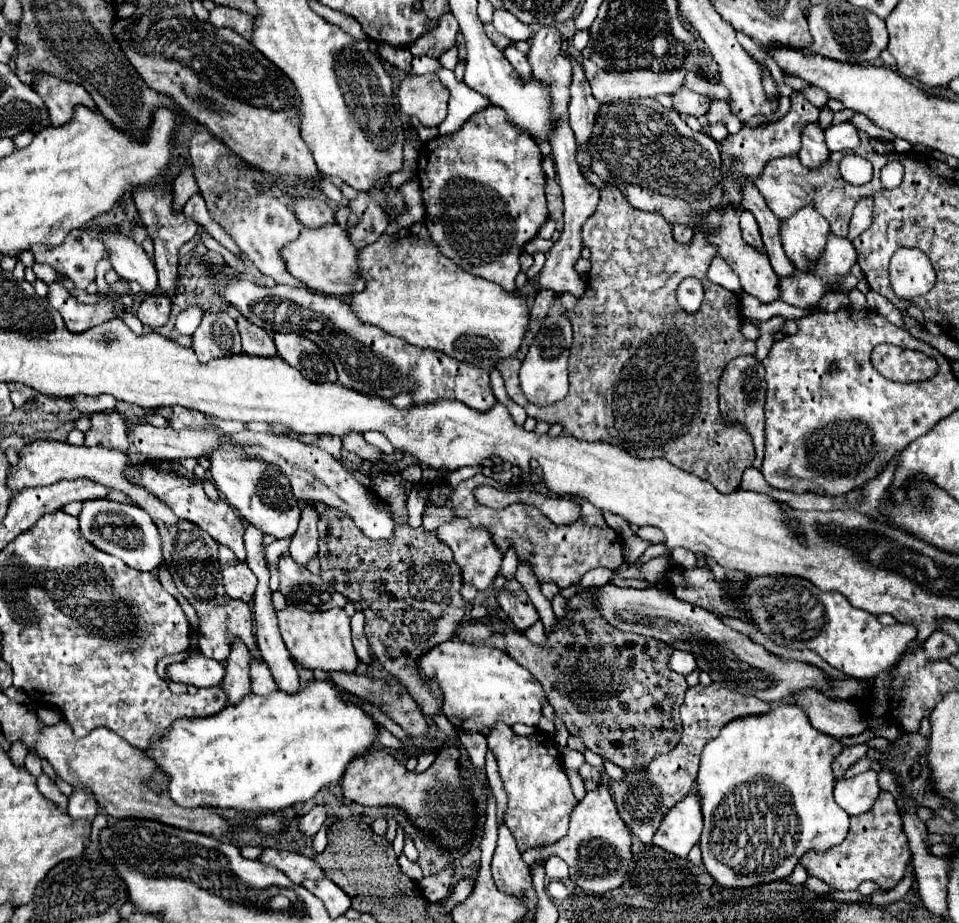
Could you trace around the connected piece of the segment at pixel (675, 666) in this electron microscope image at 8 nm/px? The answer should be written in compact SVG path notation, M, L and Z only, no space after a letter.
M673 651L669 657L669 669L673 669L675 673L681 673L681 675L689 675L695 671L695 659L691 653Z

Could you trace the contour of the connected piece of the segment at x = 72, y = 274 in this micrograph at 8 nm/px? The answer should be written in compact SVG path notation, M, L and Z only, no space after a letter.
M85 229L71 231L59 247L33 245L31 251L37 263L51 265L57 273L69 277L77 289L85 289L95 281L95 265L107 257L105 245L89 237Z

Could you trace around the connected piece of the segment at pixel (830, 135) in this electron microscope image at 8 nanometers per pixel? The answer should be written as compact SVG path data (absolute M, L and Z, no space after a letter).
M841 123L841 125L833 125L825 129L825 143L831 153L855 149L859 145L859 135L857 135L855 125Z

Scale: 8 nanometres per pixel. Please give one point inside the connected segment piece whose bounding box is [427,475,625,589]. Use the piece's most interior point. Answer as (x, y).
(561, 554)

